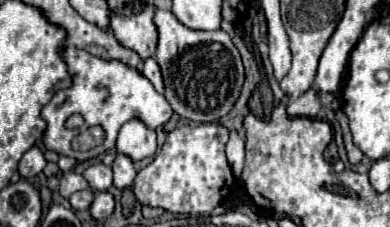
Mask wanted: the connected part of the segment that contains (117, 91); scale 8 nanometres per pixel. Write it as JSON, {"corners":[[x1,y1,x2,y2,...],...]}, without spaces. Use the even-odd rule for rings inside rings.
{"corners":[[63,47,61,57,67,63,67,71,73,79,73,85,67,89,59,89,41,111,41,117,47,121,47,129,43,131,43,139,41,139,45,149,51,149,59,155,73,157,77,161,87,161,87,159,93,159,115,147,115,139,117,139,117,133,123,123,127,123,131,119,139,119,145,127,157,129,171,119,173,109,167,103,167,99,161,93,157,93,153,89,151,81,145,75,141,75,137,69,129,69,121,61,99,59,77,47],[73,113,81,113,85,123,79,129,65,129,65,119,71,117],[93,125,101,125,105,129,105,135,107,135,105,143,87,153,73,151,71,139]]}

